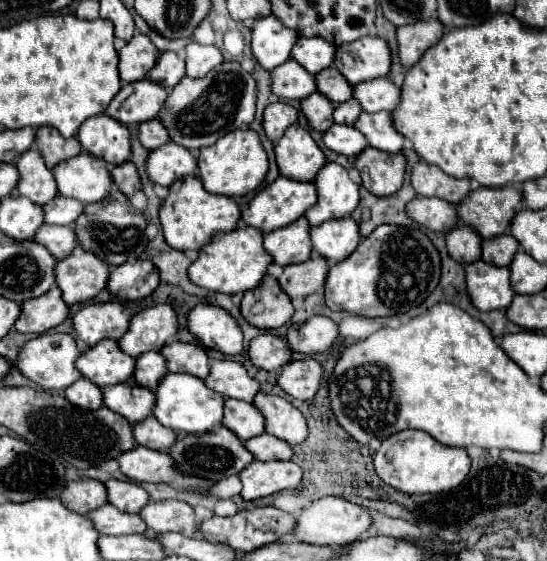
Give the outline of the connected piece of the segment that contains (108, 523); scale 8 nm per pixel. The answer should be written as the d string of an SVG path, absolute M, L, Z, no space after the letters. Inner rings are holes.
M110 503L88 513L88 519L96 525L96 531L124 531L124 533L112 533L112 535L132 535L132 533L146 531L146 523L140 519L140 515L122 513Z

